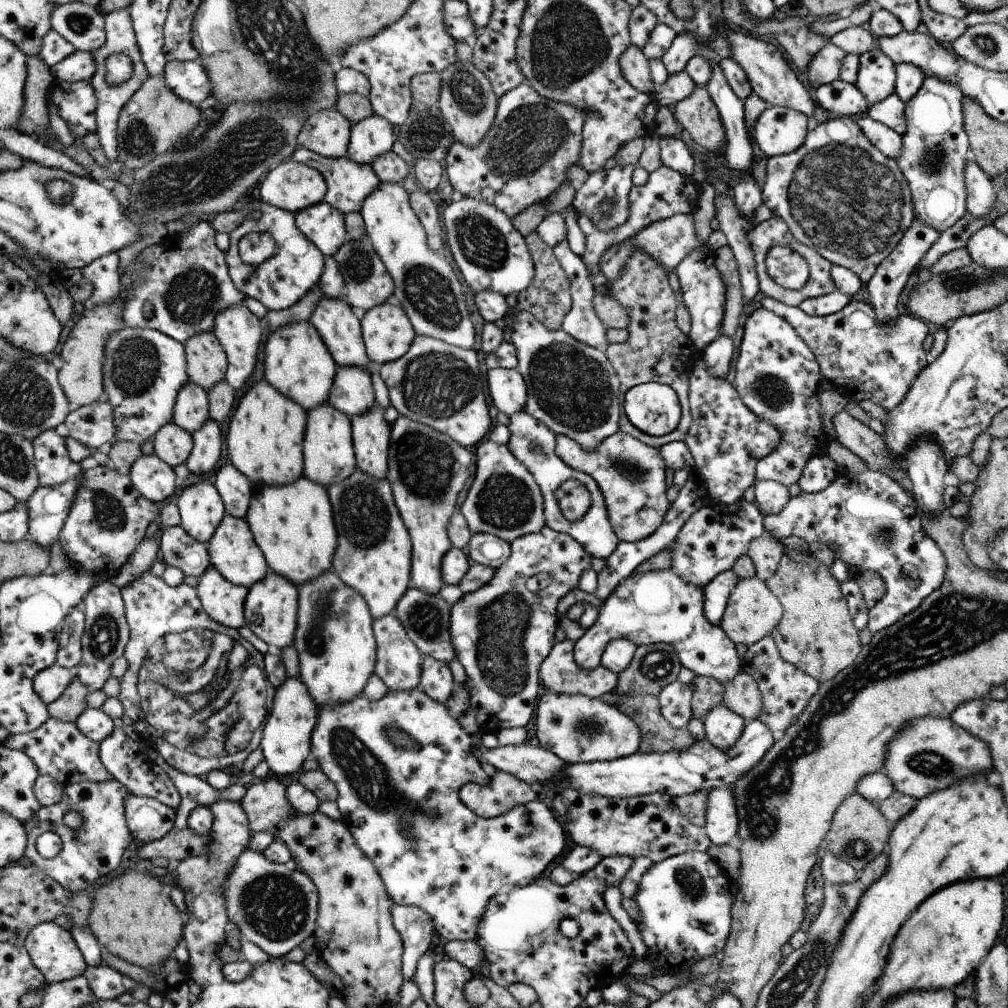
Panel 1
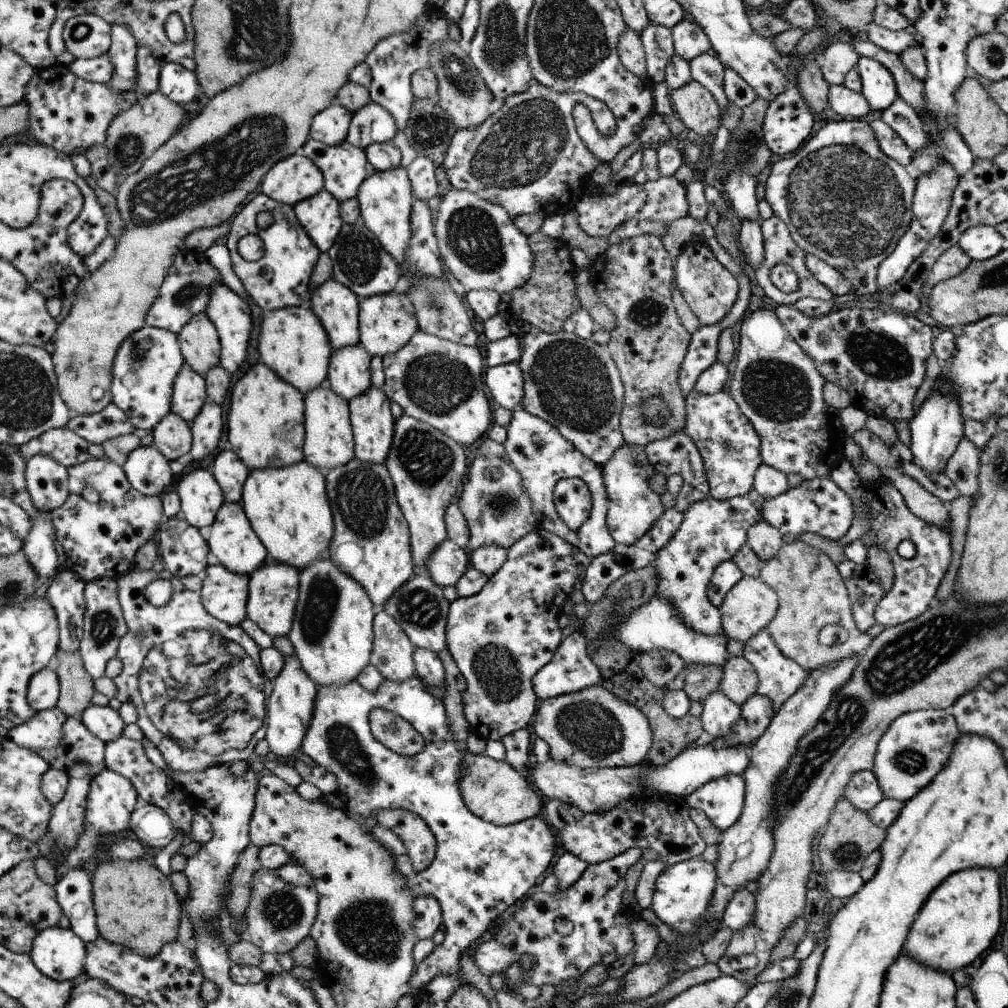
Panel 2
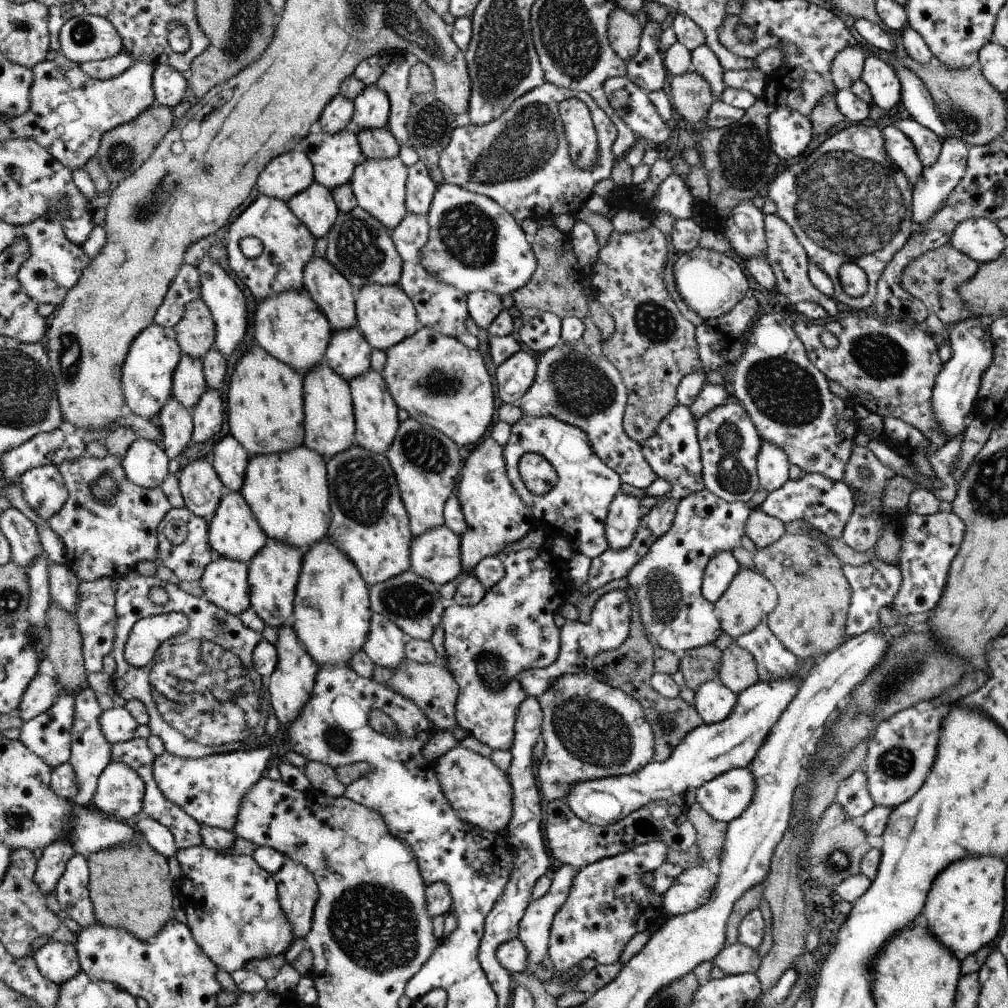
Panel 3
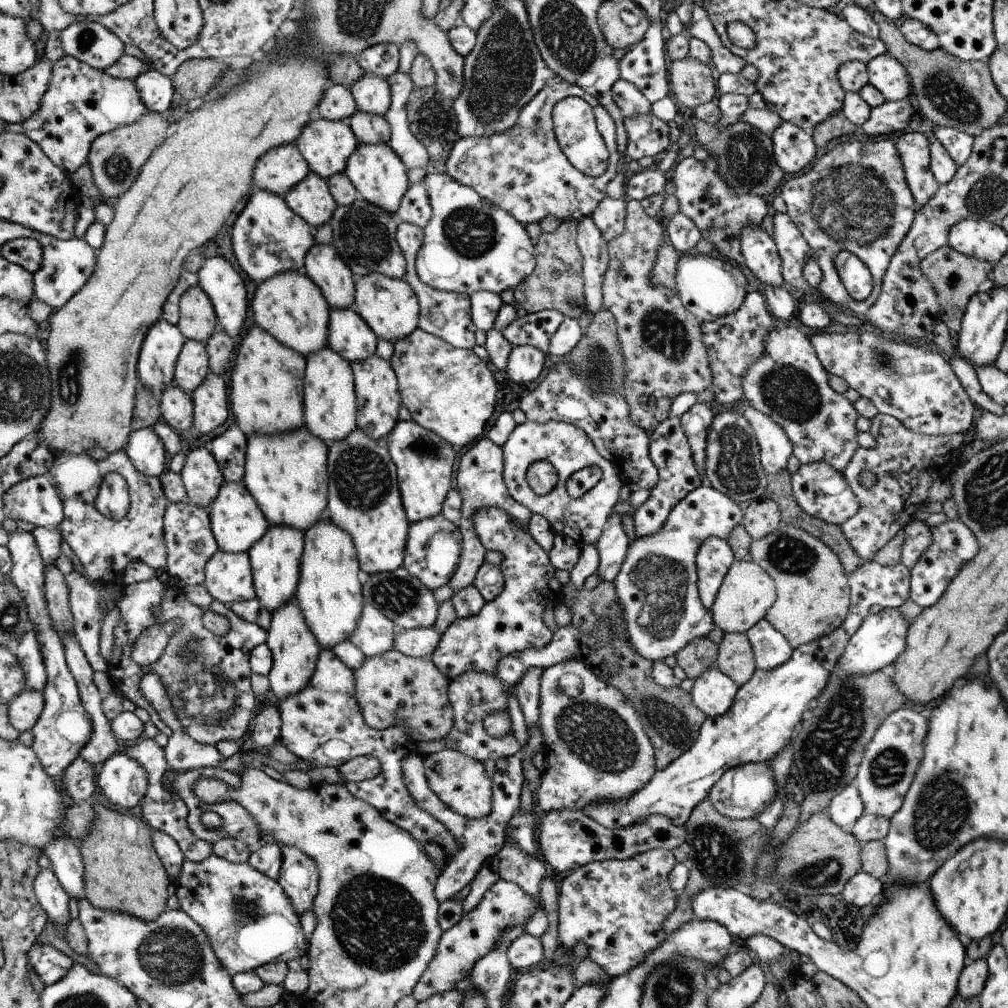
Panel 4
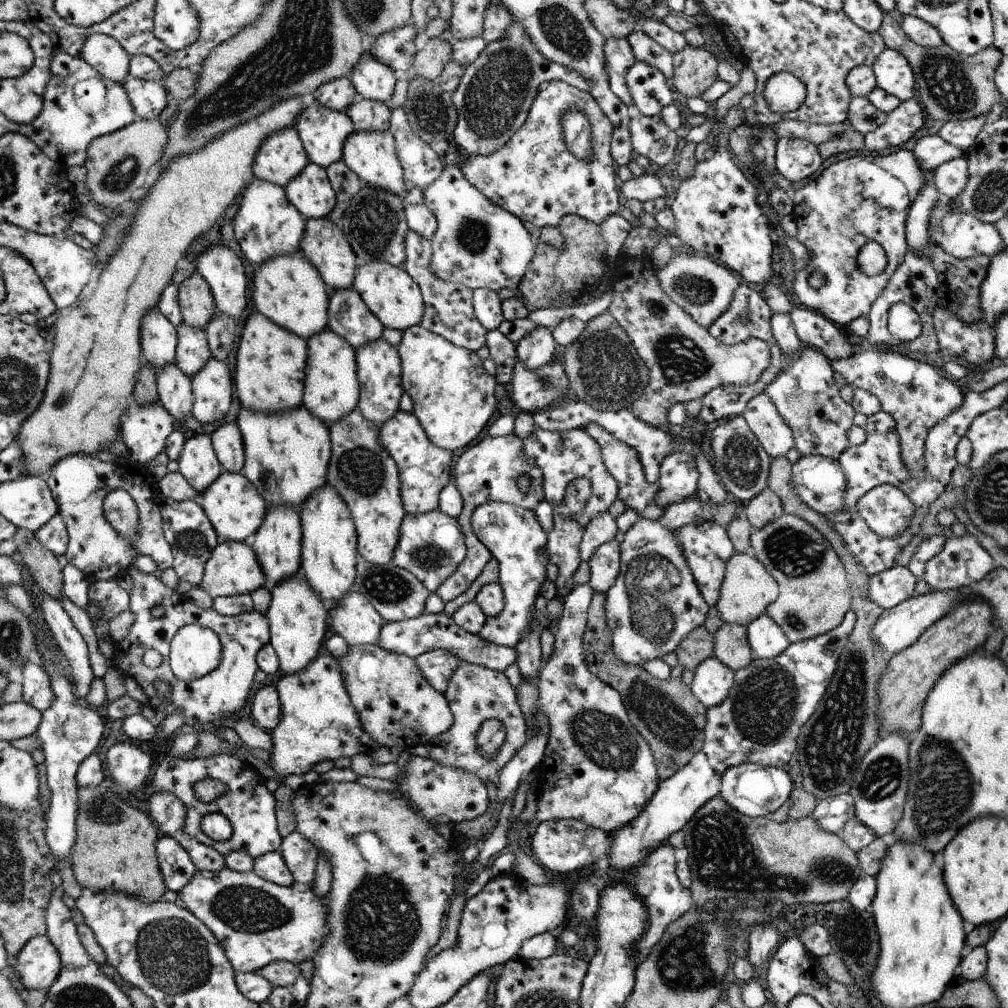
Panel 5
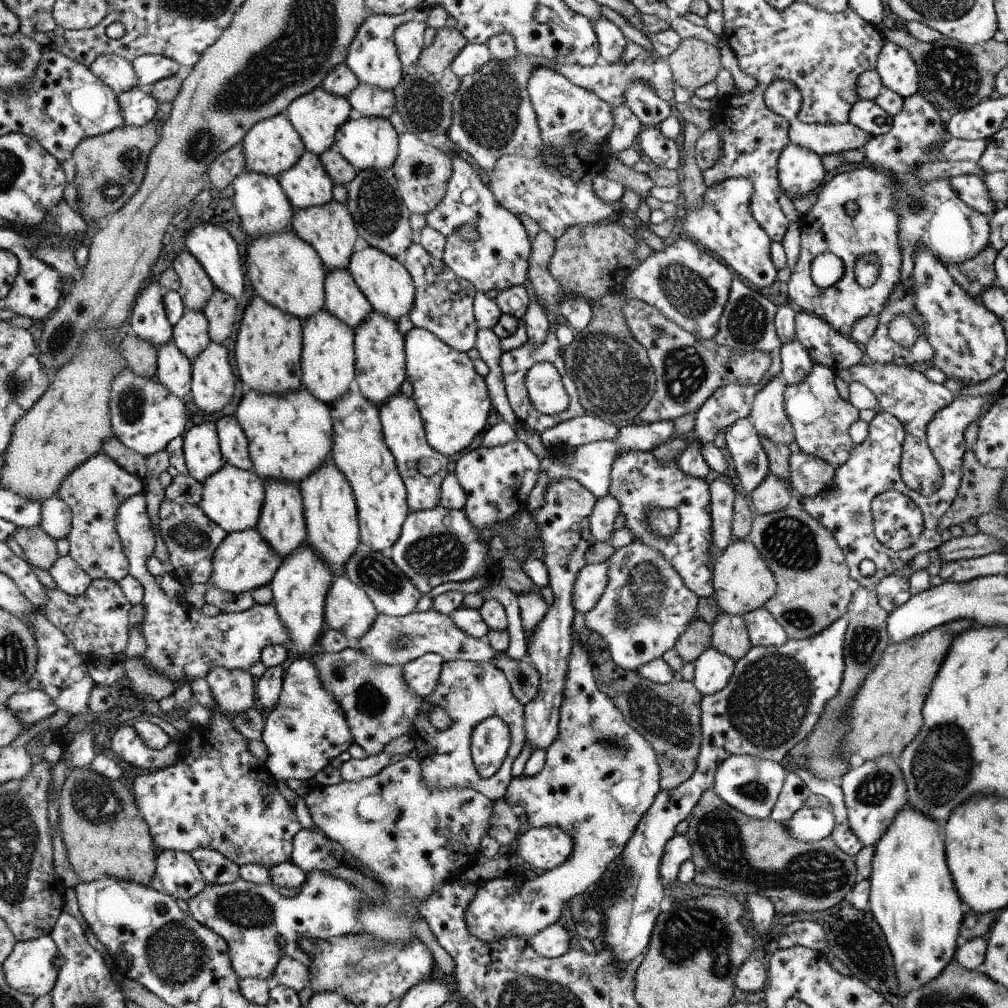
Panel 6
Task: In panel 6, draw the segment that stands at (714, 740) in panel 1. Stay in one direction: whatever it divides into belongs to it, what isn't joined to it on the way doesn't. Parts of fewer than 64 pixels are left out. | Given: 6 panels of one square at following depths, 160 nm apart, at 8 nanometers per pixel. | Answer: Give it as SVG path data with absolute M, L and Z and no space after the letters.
M710 646L694 662L694 686L703 694L711 695L725 688L736 672L736 660Z

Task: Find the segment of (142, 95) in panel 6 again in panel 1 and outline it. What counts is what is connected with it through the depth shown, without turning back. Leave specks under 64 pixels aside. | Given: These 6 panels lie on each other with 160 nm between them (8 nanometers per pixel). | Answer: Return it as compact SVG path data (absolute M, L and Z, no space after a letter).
M200 60L169 61L165 65L166 86L186 102L200 103L213 94L213 83L209 72Z

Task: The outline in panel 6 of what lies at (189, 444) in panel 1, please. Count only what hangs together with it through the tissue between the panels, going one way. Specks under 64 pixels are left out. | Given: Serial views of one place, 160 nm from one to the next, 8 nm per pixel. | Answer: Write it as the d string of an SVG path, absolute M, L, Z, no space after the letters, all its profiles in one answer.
M172 340L157 349L157 373L155 378L166 385L178 398L192 390L193 365Z

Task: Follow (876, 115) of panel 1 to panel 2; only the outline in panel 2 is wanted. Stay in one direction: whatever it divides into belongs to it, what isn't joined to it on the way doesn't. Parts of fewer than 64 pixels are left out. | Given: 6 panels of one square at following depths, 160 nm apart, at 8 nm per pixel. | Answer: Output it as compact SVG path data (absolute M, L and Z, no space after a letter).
M900 96L882 111L882 121L896 132L913 152L922 152L924 148L930 146L930 136L926 134L919 115Z

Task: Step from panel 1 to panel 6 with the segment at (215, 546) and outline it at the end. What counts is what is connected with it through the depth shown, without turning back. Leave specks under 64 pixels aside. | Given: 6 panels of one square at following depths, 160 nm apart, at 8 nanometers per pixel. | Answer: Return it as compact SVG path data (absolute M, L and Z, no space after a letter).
M225 463L214 473L214 478L210 478L210 482L202 483L203 493L198 505L218 526L226 530L227 534L257 526L258 518L261 518L260 508L264 508L265 502L264 486L258 473Z

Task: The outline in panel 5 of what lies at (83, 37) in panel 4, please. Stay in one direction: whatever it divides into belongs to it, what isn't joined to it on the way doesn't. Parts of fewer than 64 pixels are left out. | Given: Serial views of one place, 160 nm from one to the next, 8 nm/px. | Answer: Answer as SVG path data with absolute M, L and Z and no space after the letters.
M95 34L88 37L82 47L80 56L86 62L89 62L90 66L94 67L94 70L99 71L102 76L112 79L114 82L124 84L130 77L129 61L132 58L125 50L125 47L110 35Z

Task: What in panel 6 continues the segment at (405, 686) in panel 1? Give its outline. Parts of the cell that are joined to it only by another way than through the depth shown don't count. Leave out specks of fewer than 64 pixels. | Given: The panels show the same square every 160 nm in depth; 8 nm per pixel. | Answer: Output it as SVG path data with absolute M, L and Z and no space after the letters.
M340 574L329 590L325 608L326 624L352 642L372 628L380 613L372 599L346 574Z

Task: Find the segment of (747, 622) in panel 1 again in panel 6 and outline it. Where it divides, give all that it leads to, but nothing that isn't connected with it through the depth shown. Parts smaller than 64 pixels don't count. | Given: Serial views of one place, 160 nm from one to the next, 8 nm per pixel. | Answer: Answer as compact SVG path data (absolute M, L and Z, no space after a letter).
M733 539L718 556L713 558L713 599L724 613L744 616L765 606L777 592L776 575L761 552L748 539Z

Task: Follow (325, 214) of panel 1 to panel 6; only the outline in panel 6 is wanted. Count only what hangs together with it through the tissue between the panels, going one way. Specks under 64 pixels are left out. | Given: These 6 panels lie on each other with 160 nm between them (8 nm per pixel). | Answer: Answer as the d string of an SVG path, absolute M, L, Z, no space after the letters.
M304 152L292 169L276 176L294 210L322 206L332 198L334 182L320 156Z

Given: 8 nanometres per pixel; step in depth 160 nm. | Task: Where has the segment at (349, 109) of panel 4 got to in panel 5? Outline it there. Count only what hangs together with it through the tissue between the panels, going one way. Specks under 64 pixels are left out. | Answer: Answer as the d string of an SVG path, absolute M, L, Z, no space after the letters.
M340 78L330 81L317 89L311 98L317 100L320 105L328 106L330 110L344 112L353 104L358 97L352 86L351 78Z

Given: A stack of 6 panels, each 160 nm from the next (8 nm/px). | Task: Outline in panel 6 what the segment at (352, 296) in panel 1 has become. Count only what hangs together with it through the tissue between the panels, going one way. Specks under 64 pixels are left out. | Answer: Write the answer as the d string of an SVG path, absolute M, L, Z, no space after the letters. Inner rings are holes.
M364 169L357 171L356 176L345 184L348 192L346 206L348 206L359 233L362 235L362 244L378 247L394 258L401 258L412 245L412 230L410 229L409 207L401 197L401 191L396 190L395 172L390 169ZM394 180L394 188L388 184Z

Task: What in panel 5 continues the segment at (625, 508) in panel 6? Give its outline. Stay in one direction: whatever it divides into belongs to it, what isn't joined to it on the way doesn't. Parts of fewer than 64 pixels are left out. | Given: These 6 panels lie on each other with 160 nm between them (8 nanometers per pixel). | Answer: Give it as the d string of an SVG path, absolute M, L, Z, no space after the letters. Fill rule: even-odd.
M586 424L583 430L591 438L596 440L596 443L602 446L605 451L605 463L608 467L610 474L621 484L620 492L618 492L618 500L625 502L627 508L632 508L640 514L641 518L650 518L650 520L660 520L664 516L664 508L658 508L656 504L656 496L660 486L658 483L650 484L644 475L644 467L642 466L641 459L638 458L638 452L634 448L616 440L614 436L610 436L610 432L606 432L604 428L600 428L598 424ZM704 521L692 523L692 526L684 526L676 534L678 534L678 542L682 546L686 562L689 563L690 570L697 579L701 595L709 607L716 606L720 600L721 584L725 578L725 570L728 568L728 560L735 553L727 528L712 521Z

